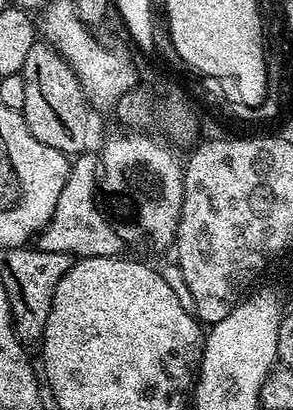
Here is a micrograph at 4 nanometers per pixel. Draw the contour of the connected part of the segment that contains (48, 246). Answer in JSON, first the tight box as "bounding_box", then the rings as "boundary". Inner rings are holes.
{"bounding_box":[37,152,123,259],"boundary":[[[84,152],[71,163],[69,180],[65,180],[65,188],[61,190],[61,196],[57,196],[57,208],[53,208],[53,216],[46,228],[37,235],[37,246],[45,252],[67,253],[76,259],[116,257],[123,246],[117,231],[111,227],[109,219],[103,215],[99,202],[95,199],[97,194],[97,179],[99,176],[99,163],[96,155]]]}

